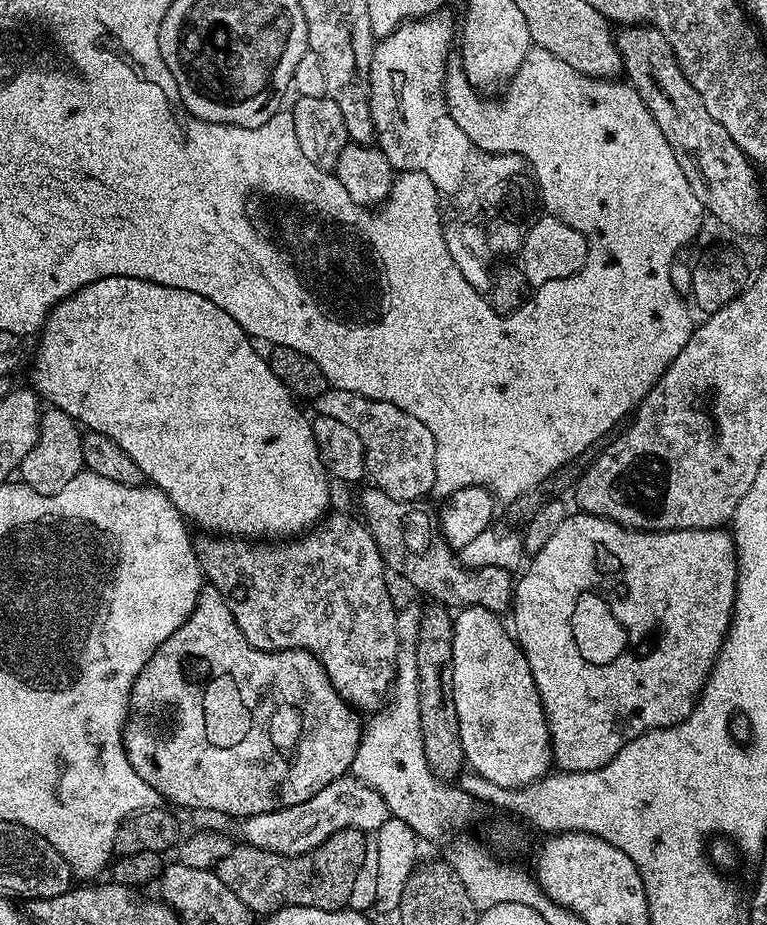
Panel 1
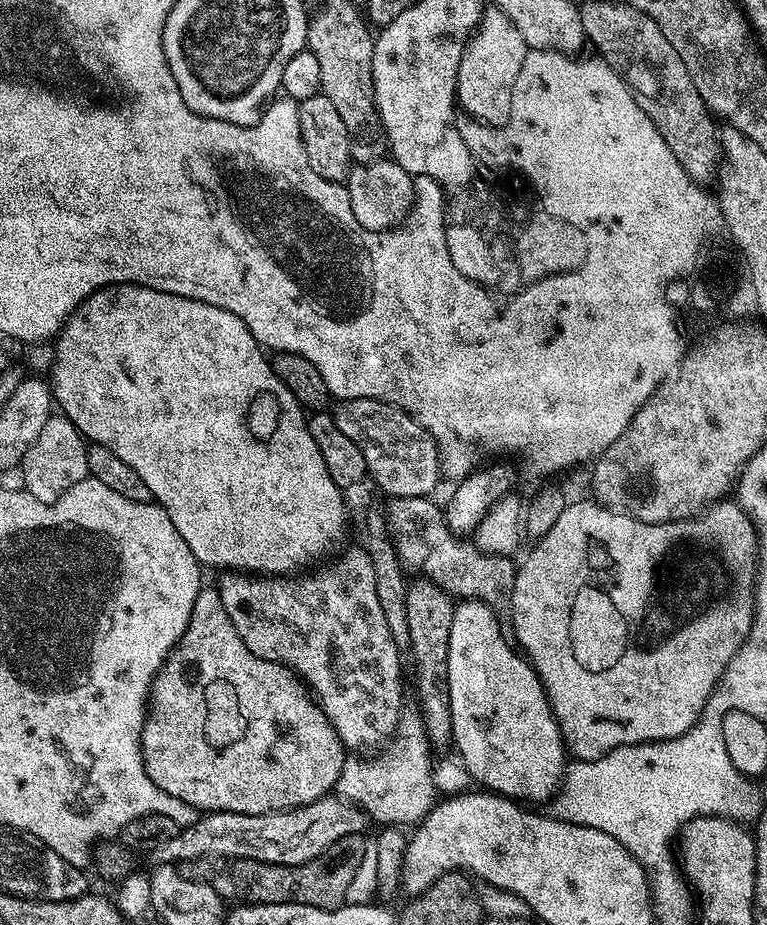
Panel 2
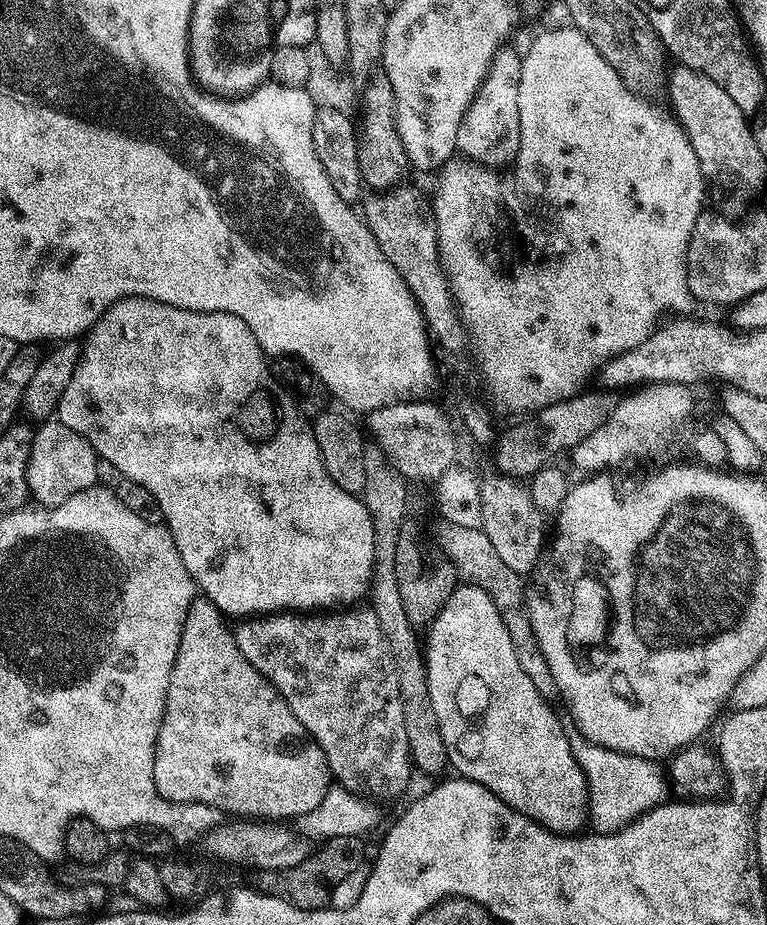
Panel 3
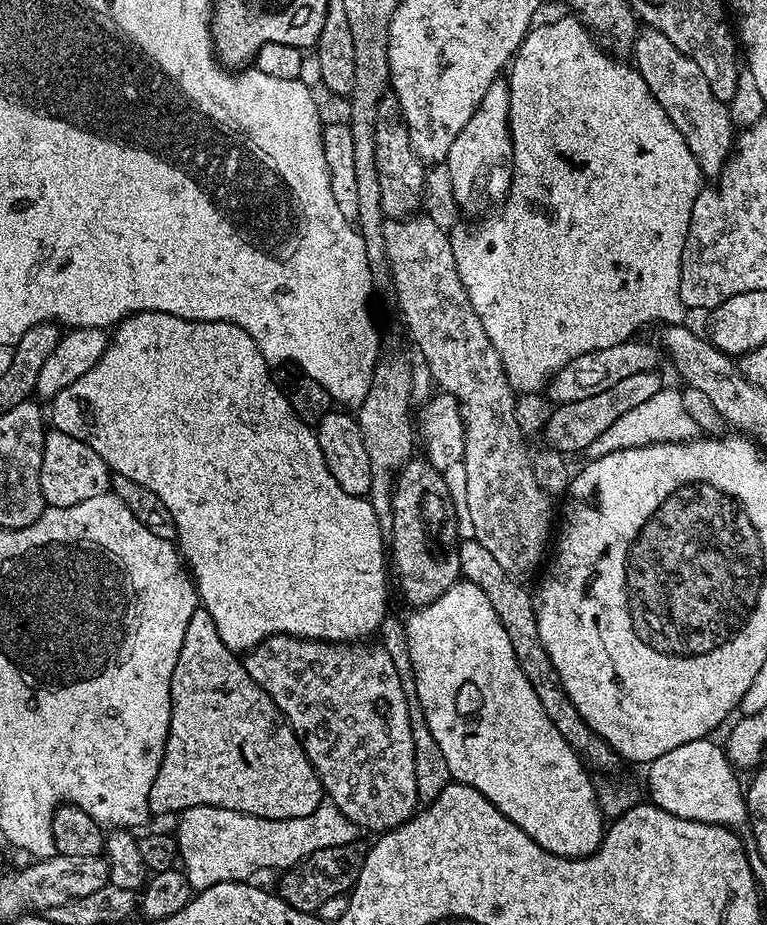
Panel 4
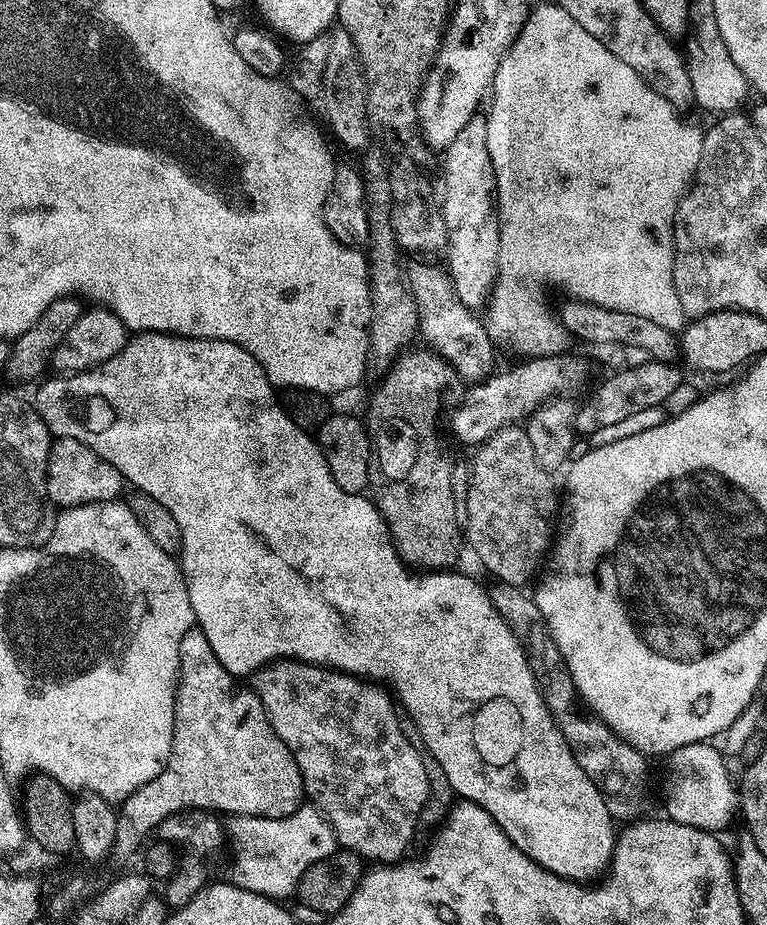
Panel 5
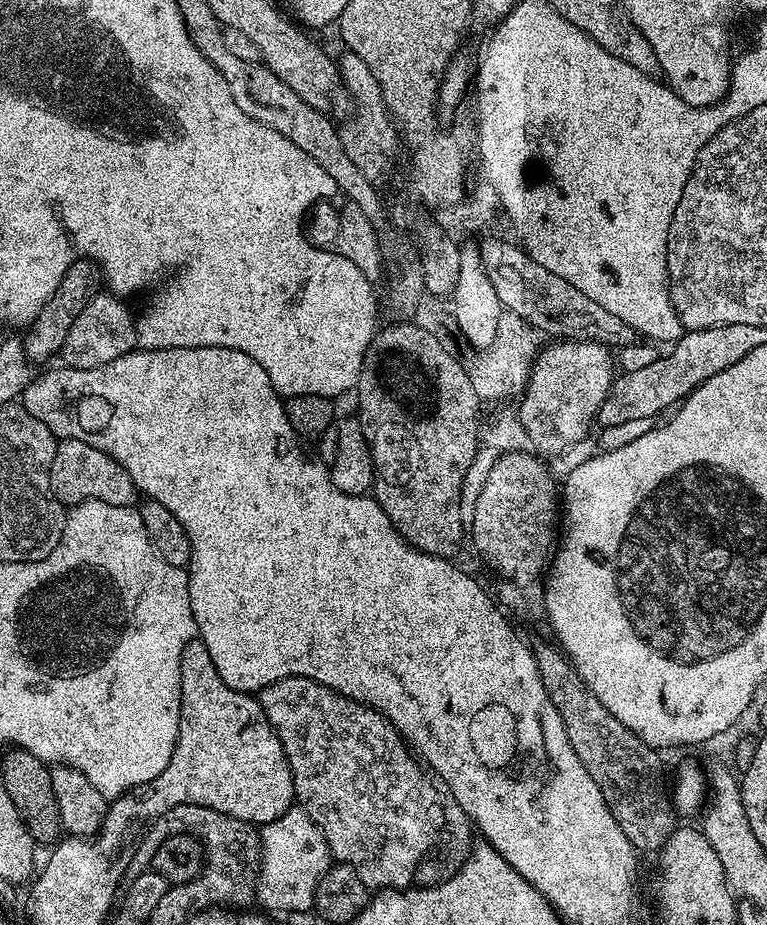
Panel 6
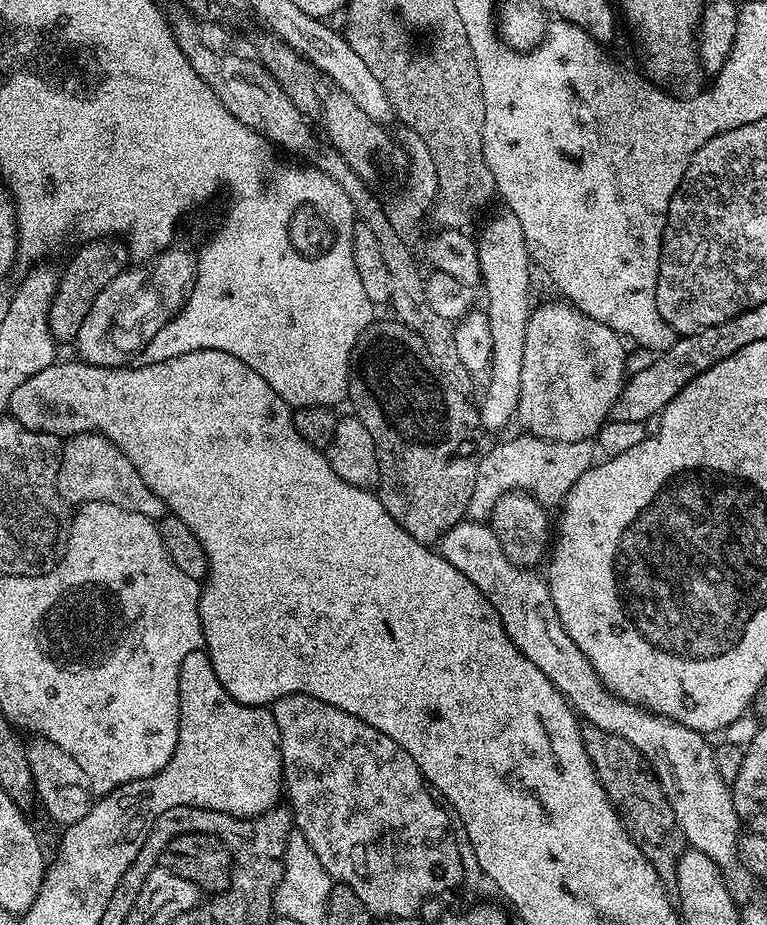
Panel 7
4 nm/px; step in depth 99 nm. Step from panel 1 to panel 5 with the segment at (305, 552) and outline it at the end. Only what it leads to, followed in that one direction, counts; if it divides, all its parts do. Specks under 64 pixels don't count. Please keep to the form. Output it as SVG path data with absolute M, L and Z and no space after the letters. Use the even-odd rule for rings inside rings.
M277 658L267 666L252 673L250 687L262 702L278 738L282 738L282 742L286 742L288 747L292 749L294 762L298 762L298 770L304 779L304 791L307 799L328 817L328 823L331 824L336 835L337 845L349 852L357 852L368 862L399 861L407 853L404 851L407 850L412 835L418 832L420 811L424 809L424 803L428 797L428 779L426 778L424 756L421 749L415 743L412 745L408 741L408 736L404 733L403 726L400 725L401 713L398 711L397 701L390 695L389 689L367 678L352 676L349 672L337 672L335 668L321 668L318 664L307 664L305 660L286 660L283 658Z

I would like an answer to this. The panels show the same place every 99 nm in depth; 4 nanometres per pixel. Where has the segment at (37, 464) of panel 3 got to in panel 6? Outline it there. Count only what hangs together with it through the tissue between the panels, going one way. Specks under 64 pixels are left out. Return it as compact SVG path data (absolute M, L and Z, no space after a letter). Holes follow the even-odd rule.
M60 440L57 443L54 462L50 466L50 486L54 498L58 498L58 502L65 506L97 500L110 502L110 506L133 507L137 503L138 489L130 474L126 474L126 470L122 470L122 466L118 466L118 462L110 458L110 454L100 456L102 450L92 452L93 448L86 442L68 444L65 440Z

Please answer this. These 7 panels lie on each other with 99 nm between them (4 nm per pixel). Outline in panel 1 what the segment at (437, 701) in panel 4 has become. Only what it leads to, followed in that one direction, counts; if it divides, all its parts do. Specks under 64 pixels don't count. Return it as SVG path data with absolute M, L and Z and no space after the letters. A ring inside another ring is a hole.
M461 608L455 613L452 626L452 669L454 670L454 710L458 710L458 730L462 734L462 750L467 767L475 775L486 778L498 786L507 788L521 788L524 784L534 784L537 780L543 780L549 775L553 767L552 758L552 739L548 733L548 723L546 714L542 706L542 698L538 694L538 686L534 682L534 674L530 674L530 666L524 657L524 651L516 643L513 633L504 629L504 624L497 613L486 610L485 608Z

